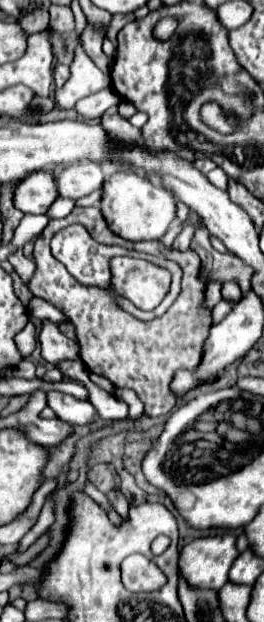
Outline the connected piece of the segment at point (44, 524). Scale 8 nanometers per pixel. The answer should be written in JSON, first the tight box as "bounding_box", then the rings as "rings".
{"bounding_box":[18,496,54,554],"rings":[[[46,496],[46,502],[44,502],[44,506],[42,506],[42,512],[40,512],[36,524],[34,524],[32,530],[20,540],[20,552],[18,552],[18,554],[22,554],[22,552],[24,552],[38,536],[42,536],[42,532],[46,532],[52,524],[54,524],[54,500],[52,500],[50,496]]]}

